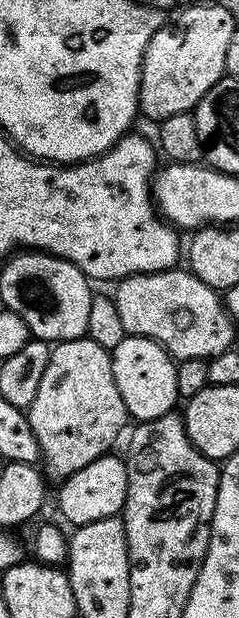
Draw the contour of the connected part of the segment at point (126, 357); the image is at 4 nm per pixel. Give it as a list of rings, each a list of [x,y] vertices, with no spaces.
[[[124,336],[110,351],[110,356],[117,392],[121,392],[127,413],[136,423],[157,420],[157,416],[165,416],[176,409],[175,402],[180,401],[175,371],[177,362],[160,342],[154,342],[151,338]]]

